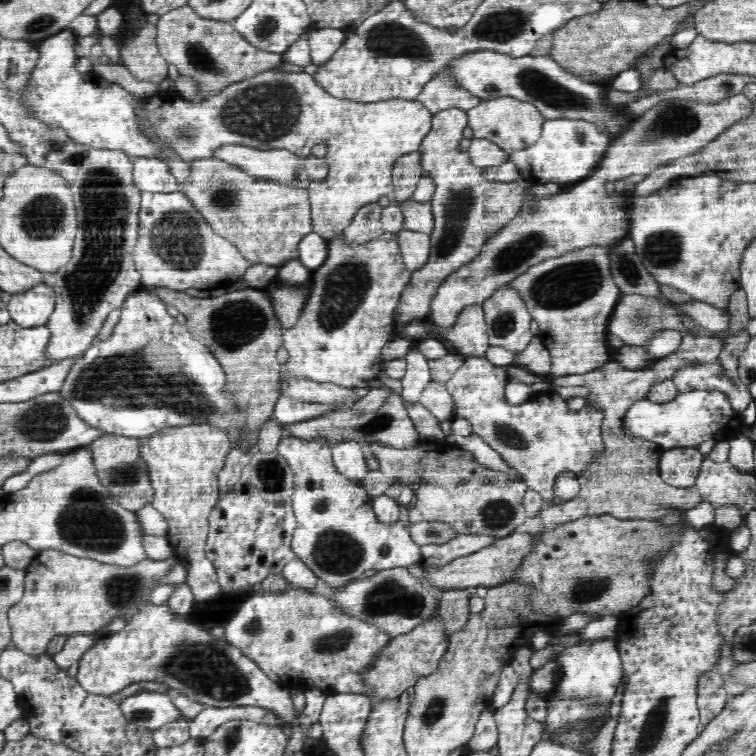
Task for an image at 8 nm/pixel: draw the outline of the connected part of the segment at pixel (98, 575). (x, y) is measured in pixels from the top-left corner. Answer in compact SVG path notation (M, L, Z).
M61 550L39 551L26 569L23 598L9 609L11 640L18 649L31 655L47 652L47 644L58 635L90 634L108 625L113 618L123 617L128 622L134 610L149 598L150 591L160 585L159 580L176 564L175 556L166 561L151 561L146 558L130 568L109 565L87 558L78 558Z

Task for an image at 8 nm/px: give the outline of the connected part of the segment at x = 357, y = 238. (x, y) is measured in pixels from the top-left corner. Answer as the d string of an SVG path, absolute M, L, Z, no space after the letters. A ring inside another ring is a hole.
M376 201L362 205L354 215L352 222L343 230L342 233L345 235L345 238L351 243L367 243L379 237L385 231L381 221L382 209Z

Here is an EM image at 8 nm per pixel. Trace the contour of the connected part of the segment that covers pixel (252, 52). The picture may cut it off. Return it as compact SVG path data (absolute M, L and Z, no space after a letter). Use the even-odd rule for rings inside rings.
M189 5L179 7L159 18L156 45L159 54L174 65L179 74L197 82L197 95L207 99L230 83L246 80L255 74L274 69L283 62L283 56L259 50L238 33L232 22L210 21L198 17Z

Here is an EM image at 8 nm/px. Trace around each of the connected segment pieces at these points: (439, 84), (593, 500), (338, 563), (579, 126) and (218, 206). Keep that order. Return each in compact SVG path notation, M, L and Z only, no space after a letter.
M434 76L426 82L417 101L421 102L431 113L437 113L452 107L470 110L480 104L482 98L475 97L468 90L455 88L446 76Z
M741 287L731 294L728 300L728 313L730 313L730 324L726 330L720 330L712 336L684 335L676 352L657 359L649 367L628 370L616 361L608 361L596 370L584 374L559 376L550 382L552 387L586 386L590 388L590 394L585 401L590 406L598 404L598 408L602 408L601 429L604 451L591 455L592 462L588 464L587 470L579 474L581 490L576 498L566 500L562 504L547 504L539 512L544 528L562 526L565 522L583 516L612 515L622 520L658 520L670 512L684 514L688 510L692 511L703 502L702 495L695 486L678 489L661 478L660 456L666 452L666 449L650 439L628 434L625 430L624 418L633 405L647 398L649 388L673 379L676 371L685 364L717 361L722 352L725 336L745 331L745 326L752 316L749 315L747 294Z
M284 434L280 439L280 442L277 446L277 452L280 453L280 456L284 457L287 461L287 464L290 466L292 473L295 476L295 492L293 493L293 513L294 517L297 518L297 526L295 532L293 533L292 543L294 554L296 558L302 559L308 568L314 571L314 574L318 578L322 578L322 580L326 581L328 586L332 586L334 588L341 588L346 586L348 582L353 581L354 579L358 579L362 577L362 574L366 572L366 570L388 570L391 568L408 568L408 566L412 566L412 564L417 564L418 561L421 560L421 546L413 542L411 535L409 534L409 528L406 528L402 521L396 521L395 523L385 524L378 520L378 517L375 515L373 511L373 498L371 498L367 491L363 488L363 486L354 479L347 478L345 475L342 475L340 471L337 470L335 465L333 464L333 456L331 453L331 442L326 440L325 438L319 439L299 439L295 435Z
M570 118L546 119L540 138L524 148L509 154L509 161L520 170L521 176L532 185L538 183L566 183L582 181L599 167L606 149L611 143L610 135L586 120Z
M210 157L190 165L190 176L178 190L188 195L205 221L234 243L252 265L278 266L295 258L298 243L313 230L308 189L258 179L240 167Z

